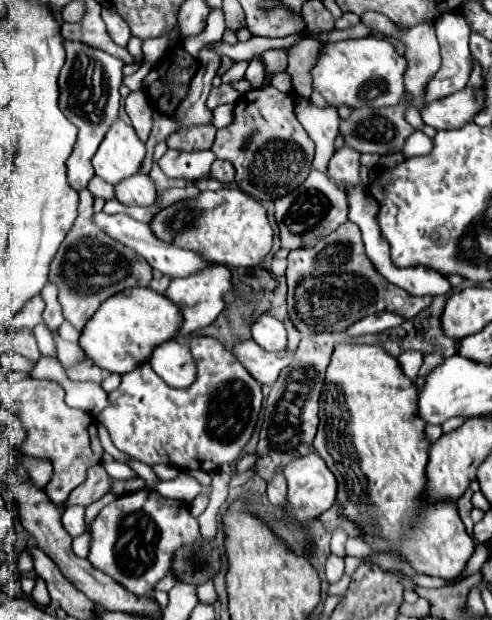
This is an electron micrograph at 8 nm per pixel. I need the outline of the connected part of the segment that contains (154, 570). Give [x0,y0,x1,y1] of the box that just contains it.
[87,488,199,596]

